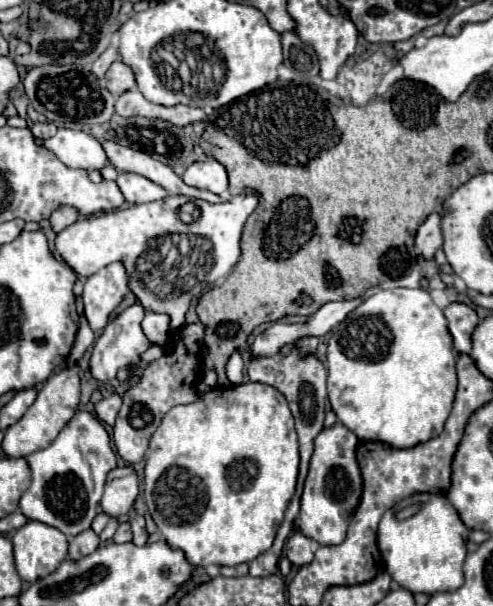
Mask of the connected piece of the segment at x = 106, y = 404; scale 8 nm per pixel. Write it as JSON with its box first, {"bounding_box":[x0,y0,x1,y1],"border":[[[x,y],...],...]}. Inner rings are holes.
{"bounding_box":[95,392,121,426],"border":[[[113,392],[111,396],[103,398],[103,400],[95,406],[95,414],[97,414],[97,418],[99,418],[99,420],[103,420],[105,424],[113,426],[113,424],[115,424],[115,416],[117,416],[119,408],[121,408],[121,396],[119,396],[117,392]]]}

